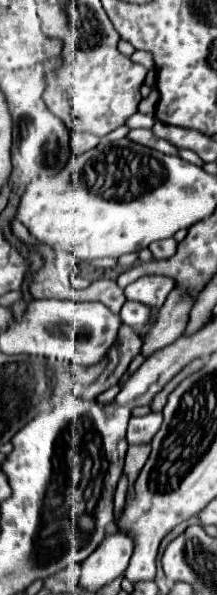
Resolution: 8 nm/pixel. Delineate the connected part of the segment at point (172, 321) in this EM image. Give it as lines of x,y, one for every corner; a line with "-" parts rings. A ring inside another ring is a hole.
174,288
170,292
164,306
158,310
156,324
142,336
144,344
142,344
140,354
144,358
148,358
150,354
154,354
156,350
164,348
164,346
172,344
184,332
184,328
188,324
188,312
190,312
194,300
190,300
190,304
182,304
182,296
178,296
180,290
182,288

